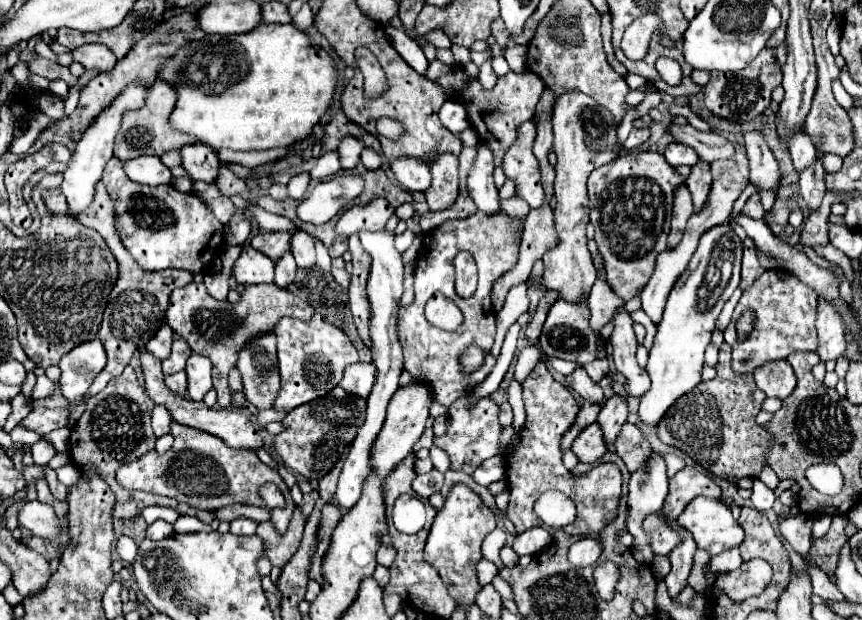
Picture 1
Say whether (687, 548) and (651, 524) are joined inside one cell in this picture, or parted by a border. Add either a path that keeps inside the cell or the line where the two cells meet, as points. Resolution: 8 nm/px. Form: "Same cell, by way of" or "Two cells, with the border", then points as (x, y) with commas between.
Two cells, with the border (658, 514), (674, 530), (674, 533), (680, 537), (680, 543), (668, 555)

